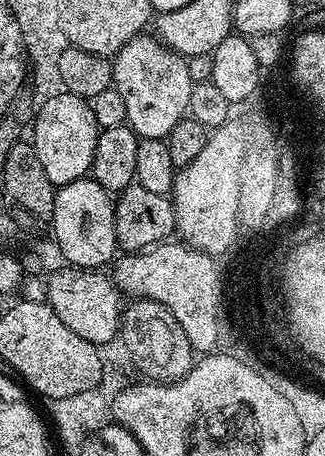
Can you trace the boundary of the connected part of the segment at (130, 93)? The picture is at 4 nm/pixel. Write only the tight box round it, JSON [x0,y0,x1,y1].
[112,32,195,140]

